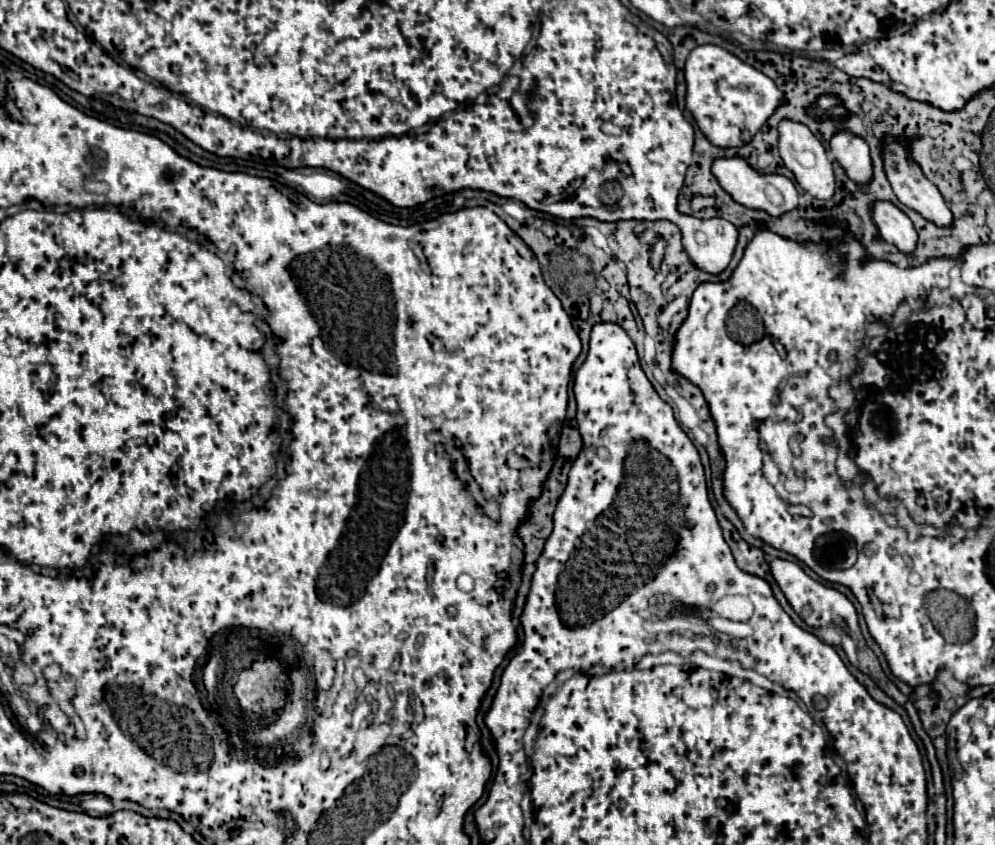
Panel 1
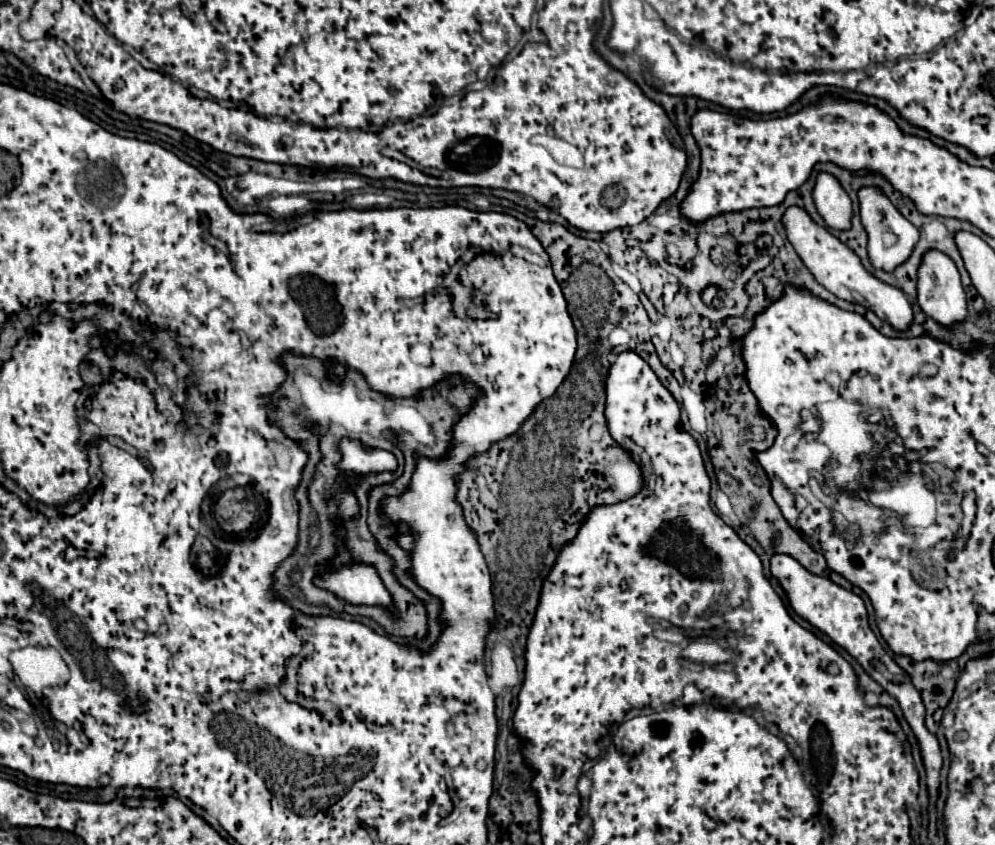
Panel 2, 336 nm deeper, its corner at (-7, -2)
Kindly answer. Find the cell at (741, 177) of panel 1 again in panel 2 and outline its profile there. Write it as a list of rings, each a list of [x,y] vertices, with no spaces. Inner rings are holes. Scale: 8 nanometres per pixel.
[[[789,206],[785,210],[781,222],[787,230],[789,242],[793,244],[793,248],[801,256],[803,264],[811,270],[811,274],[815,276],[815,280],[821,286],[825,286],[829,292],[833,292],[841,300],[861,304],[861,306],[873,310],[883,322],[889,322],[893,328],[907,330],[907,326],[911,324],[913,312],[911,312],[911,304],[909,304],[907,296],[901,290],[897,290],[895,286],[889,286],[889,284],[881,282],[879,278],[875,278],[873,274],[869,274],[865,270],[865,266],[861,264],[859,256],[847,244],[843,244],[839,238],[835,238],[827,228],[821,228],[801,206]]]

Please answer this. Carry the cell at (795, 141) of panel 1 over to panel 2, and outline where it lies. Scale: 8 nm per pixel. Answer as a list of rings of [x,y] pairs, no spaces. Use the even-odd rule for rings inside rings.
[[[819,172],[813,188],[813,200],[817,212],[829,228],[847,230],[851,228],[851,198],[829,172]]]

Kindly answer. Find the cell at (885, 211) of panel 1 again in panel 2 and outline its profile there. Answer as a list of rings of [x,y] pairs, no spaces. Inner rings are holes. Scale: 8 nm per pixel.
[[[927,250],[927,254],[923,254],[917,270],[917,302],[927,316],[931,316],[943,326],[951,326],[953,322],[959,322],[967,316],[965,290],[961,286],[957,266],[947,254],[939,250]]]

